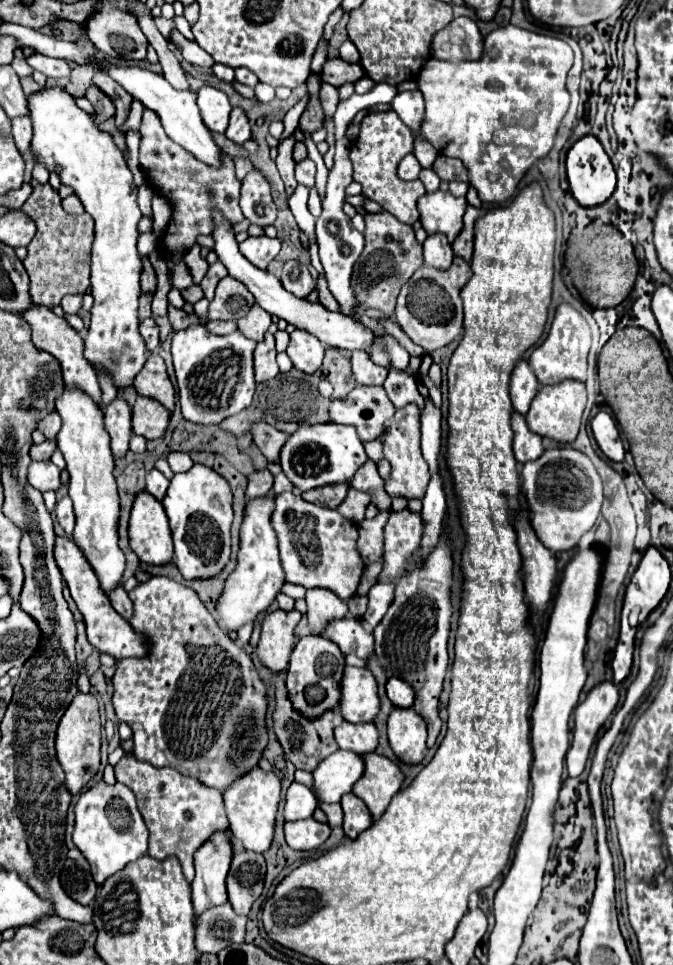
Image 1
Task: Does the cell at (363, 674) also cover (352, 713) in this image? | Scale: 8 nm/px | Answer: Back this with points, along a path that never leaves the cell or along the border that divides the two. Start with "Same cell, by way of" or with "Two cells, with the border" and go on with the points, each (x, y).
Same cell, by way of (353, 691)

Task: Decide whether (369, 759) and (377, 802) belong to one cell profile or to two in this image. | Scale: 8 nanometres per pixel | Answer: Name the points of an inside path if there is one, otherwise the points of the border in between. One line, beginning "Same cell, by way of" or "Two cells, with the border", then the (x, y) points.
Same cell, by way of (382, 782)

